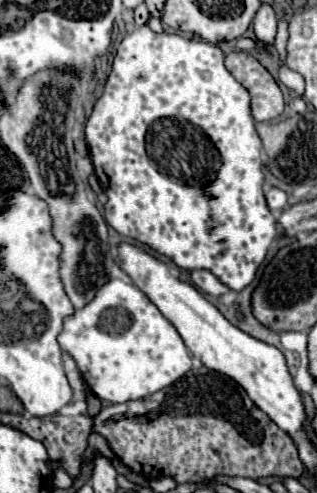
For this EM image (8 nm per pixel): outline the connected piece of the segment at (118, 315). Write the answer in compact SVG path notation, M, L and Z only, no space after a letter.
M109 279L97 291L97 297L93 297L93 301L85 305L85 309L75 309L75 313L63 321L63 331L59 333L57 341L61 345L61 351L75 359L91 391L99 399L109 403L125 403L131 399L153 395L155 391L171 385L191 369L191 353L185 347L177 329L163 317L163 313L147 299L143 291L121 279Z

